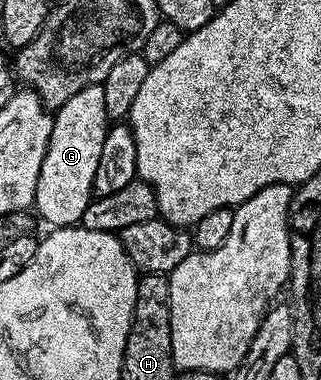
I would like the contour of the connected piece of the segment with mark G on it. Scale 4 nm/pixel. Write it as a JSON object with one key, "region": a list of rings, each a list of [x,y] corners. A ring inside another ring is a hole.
{"region":[[[93,84],[68,98],[64,106],[53,113],[54,125],[48,142],[48,150],[44,154],[44,162],[40,166],[40,178],[36,182],[36,194],[33,207],[54,228],[69,228],[81,221],[84,210],[94,196],[94,179],[96,166],[100,163],[100,150],[104,147],[104,138],[108,127],[108,117],[104,106],[104,90],[101,84]]]}

